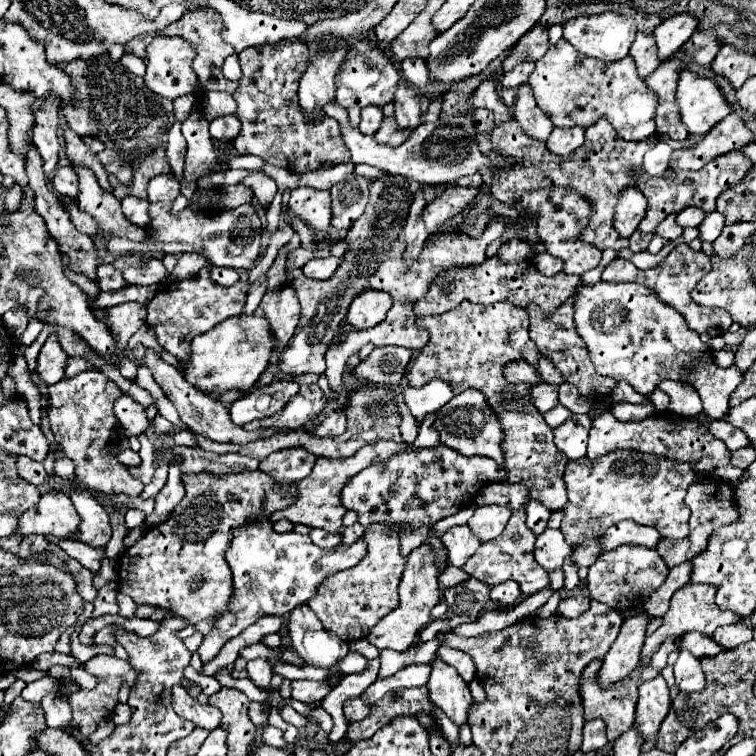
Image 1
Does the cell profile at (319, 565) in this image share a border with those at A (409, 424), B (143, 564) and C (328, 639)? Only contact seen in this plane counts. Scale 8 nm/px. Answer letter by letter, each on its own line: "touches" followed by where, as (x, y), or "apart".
A: apart
B: touches (230, 569)
C: touches (296, 607)

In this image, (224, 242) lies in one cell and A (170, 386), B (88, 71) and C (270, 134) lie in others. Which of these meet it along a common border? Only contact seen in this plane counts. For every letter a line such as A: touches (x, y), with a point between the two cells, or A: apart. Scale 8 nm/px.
A: apart
B: touches (151, 179)
C: apart

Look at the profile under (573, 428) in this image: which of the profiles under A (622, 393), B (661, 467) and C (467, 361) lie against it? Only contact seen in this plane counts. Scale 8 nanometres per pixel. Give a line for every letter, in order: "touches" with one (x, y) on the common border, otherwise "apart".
A: apart
B: touches (578, 458)
C: touches (557, 447)

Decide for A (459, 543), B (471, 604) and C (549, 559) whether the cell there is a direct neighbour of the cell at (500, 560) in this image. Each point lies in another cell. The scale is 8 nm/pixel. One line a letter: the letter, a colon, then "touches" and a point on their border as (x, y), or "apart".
A: touches (471, 555)
B: touches (481, 581)
C: touches (536, 560)

